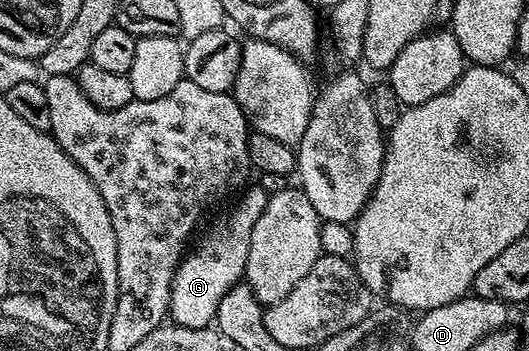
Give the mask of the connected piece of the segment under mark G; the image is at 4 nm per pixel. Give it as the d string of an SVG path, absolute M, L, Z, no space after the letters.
M259 186L245 187L235 197L236 205L221 220L214 221L200 241L197 239L191 245L190 251L172 275L168 303L171 323L187 328L206 328L215 321L224 295L244 280L246 258L250 258L250 233L254 230L254 222L262 218L262 210L266 210L268 197L269 194Z

